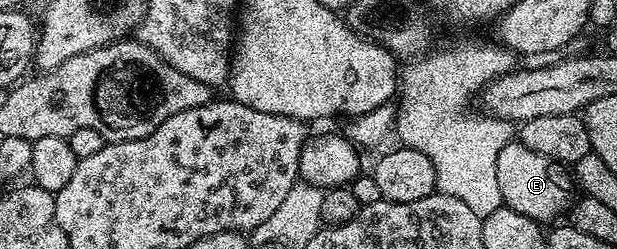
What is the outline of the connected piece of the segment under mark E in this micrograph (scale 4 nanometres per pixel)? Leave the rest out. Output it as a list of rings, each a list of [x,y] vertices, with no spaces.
[[[511,138],[504,150],[500,150],[500,158],[496,158],[496,182],[500,182],[505,207],[516,210],[516,214],[524,214],[524,218],[539,222],[554,220],[561,212],[563,215],[576,196],[576,184],[567,165],[544,158],[544,154],[536,154],[536,150],[528,150],[528,146],[516,138]]]

